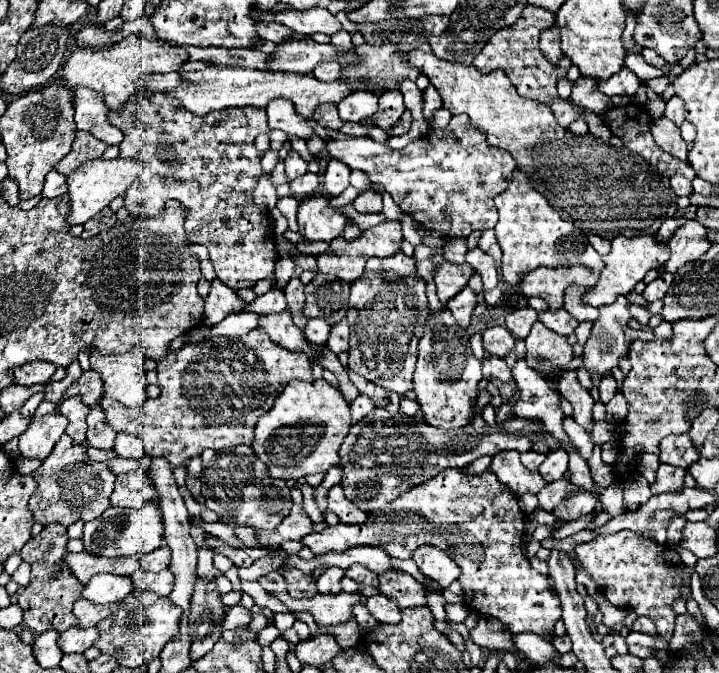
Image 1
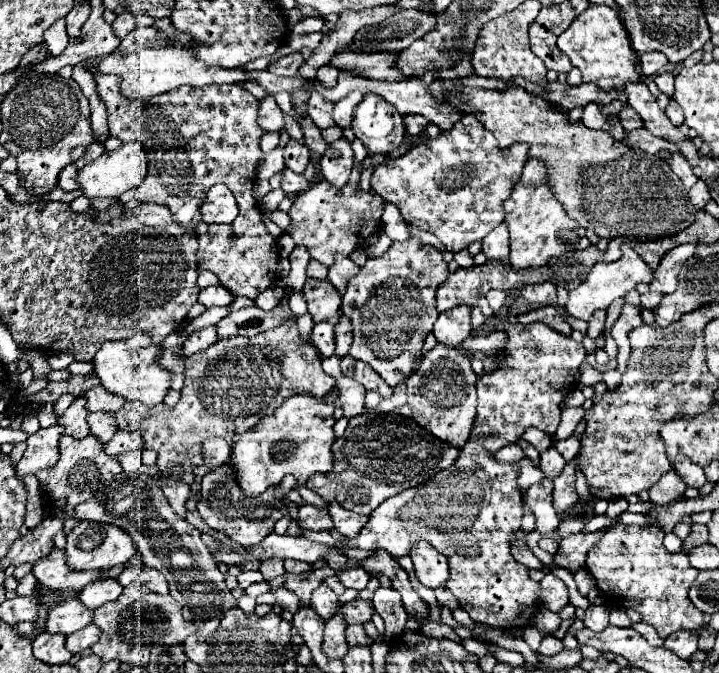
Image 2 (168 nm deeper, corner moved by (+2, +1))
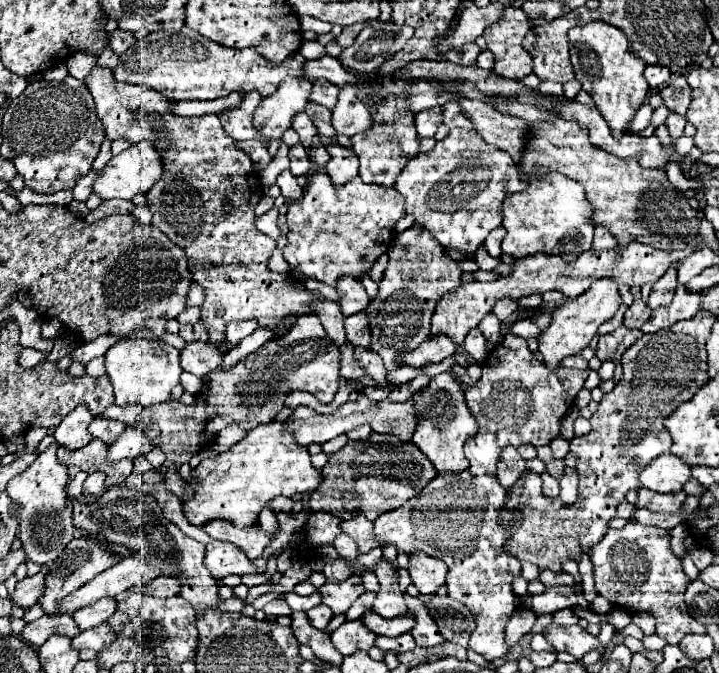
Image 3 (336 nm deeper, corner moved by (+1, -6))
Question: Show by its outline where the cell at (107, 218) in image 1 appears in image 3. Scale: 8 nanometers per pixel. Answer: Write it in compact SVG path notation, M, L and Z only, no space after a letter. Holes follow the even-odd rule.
M108 199L108 201L102 201L100 207L92 209L84 221L88 223L94 223L102 217L108 217L108 215L114 215L114 213L132 213L134 211L134 203L132 201L122 201L122 199Z

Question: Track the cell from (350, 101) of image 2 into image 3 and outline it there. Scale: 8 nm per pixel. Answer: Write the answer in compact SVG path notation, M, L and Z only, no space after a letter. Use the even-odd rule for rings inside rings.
M344 87L338 95L338 103L332 109L332 125L338 135L352 137L368 131L372 125L370 109L358 99L354 87Z

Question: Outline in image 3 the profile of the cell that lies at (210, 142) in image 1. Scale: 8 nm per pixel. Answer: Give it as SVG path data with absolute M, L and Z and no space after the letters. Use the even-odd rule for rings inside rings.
M94 67L84 83L96 101L96 113L108 139L148 139L162 155L162 179L148 191L148 207L154 213L152 225L186 249L192 281L206 289L202 321L208 327L210 341L218 343L226 335L226 325L230 321L246 319L256 319L260 327L278 327L276 337L288 333L288 327L282 327L282 317L310 311L308 301L322 295L318 291L308 291L298 281L294 283L294 291L270 291L278 289L280 275L268 269L268 259L276 241L254 227L254 207L262 197L262 185L256 177L252 159L236 147L230 135L226 135L220 115L180 117L170 111L174 101L160 97L148 87L120 83L106 67ZM226 197L232 201L232 213L228 217L224 217L222 211ZM240 279L248 279L250 311L246 305L246 315L232 315L236 307L232 303L240 293L236 289L246 289L246 281L240 283Z

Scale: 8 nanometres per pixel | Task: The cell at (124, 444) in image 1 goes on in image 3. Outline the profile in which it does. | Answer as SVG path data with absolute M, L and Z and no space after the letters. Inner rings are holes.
M126 427L124 433L108 447L108 459L110 461L120 461L124 457L138 457L138 455L146 455L152 449L150 439L138 429L138 427Z

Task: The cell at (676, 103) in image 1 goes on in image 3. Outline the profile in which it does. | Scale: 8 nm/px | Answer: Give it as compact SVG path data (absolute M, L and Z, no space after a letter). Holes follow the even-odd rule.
M670 113L668 119L666 119L666 127L668 127L668 131L670 131L670 135L672 135L674 139L682 137L684 125L686 125L686 119L684 119L682 115L678 115L678 113Z

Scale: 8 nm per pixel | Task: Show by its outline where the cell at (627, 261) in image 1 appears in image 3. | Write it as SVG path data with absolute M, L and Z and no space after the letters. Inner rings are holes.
M598 279L592 283L590 291L584 291L576 299L570 299L558 309L554 309L550 327L540 335L540 353L544 355L544 363L550 369L556 369L562 357L580 353L596 335L600 323L610 319L620 307L620 303L622 303L622 297L618 291L618 283L614 283L614 279Z

